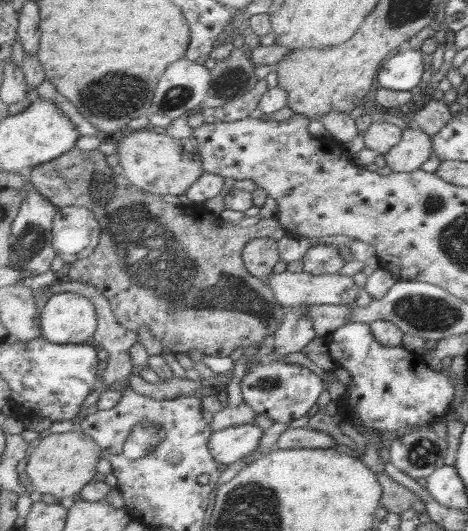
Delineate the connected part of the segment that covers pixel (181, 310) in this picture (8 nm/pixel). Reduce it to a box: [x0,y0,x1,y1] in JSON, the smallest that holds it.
[28,148,286,357]

